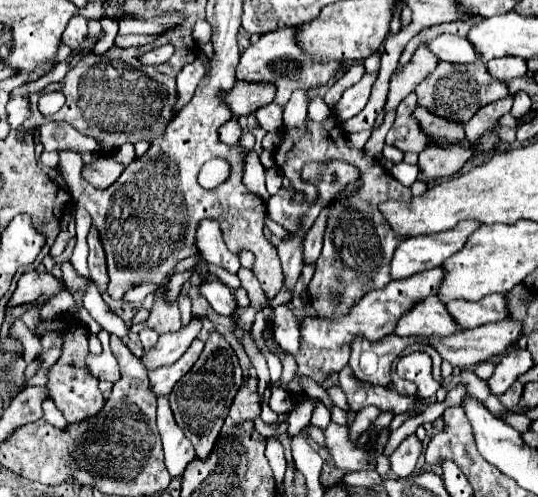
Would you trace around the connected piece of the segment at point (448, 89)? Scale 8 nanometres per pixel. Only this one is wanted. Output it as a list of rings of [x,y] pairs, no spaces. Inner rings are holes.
[[[438,62],[438,68],[434,70],[434,74],[430,74],[430,78],[426,78],[426,82],[418,84],[416,96],[418,96],[418,104],[426,106],[430,112],[434,112],[442,118],[448,118],[448,120],[466,122],[472,118],[472,114],[478,108],[482,108],[494,100],[506,98],[506,96],[510,96],[510,92],[508,92],[506,82],[490,78],[484,62],[476,62],[476,64]]]

